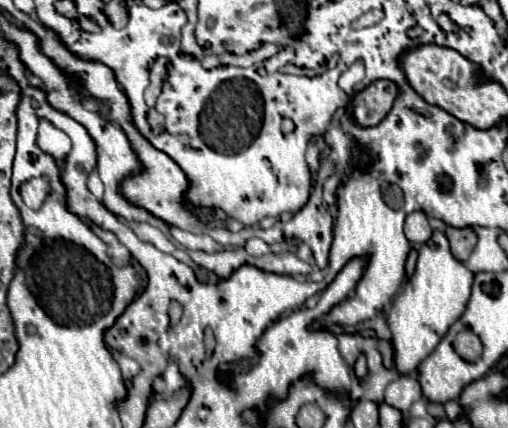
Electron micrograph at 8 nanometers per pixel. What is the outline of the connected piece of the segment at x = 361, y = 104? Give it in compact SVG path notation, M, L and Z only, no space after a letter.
M374 81L366 89L358 91L352 97L352 117L360 127L378 125L386 113L390 111L394 99L398 95L398 85L392 81Z

